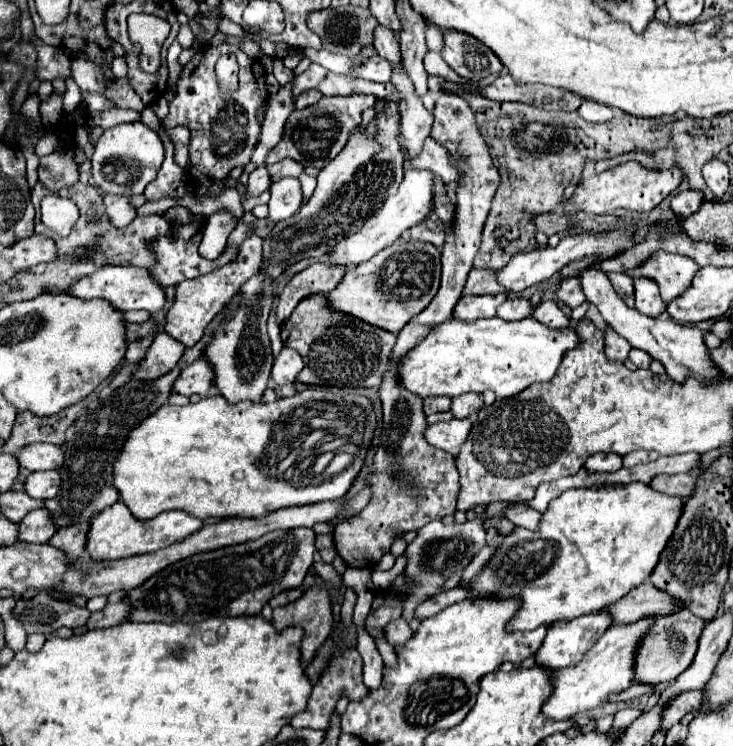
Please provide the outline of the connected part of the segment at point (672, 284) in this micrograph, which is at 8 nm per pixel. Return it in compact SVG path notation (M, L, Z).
M658 250L642 264L632 270L626 270L624 274L630 278L654 280L660 288L660 298L668 304L670 300L674 300L674 296L680 296L690 286L694 272L698 272L698 264L694 264L694 260Z

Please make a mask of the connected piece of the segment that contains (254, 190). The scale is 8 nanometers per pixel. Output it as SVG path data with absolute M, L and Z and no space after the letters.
M258 166L254 172L250 172L248 176L248 184L246 184L246 194L244 198L252 198L262 194L264 190L270 188L270 176L266 172L266 166Z

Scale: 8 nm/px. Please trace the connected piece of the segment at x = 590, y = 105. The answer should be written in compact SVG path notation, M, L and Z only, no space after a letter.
M582 102L578 114L584 116L586 120L590 120L590 122L608 122L608 120L614 118L612 108L602 106L602 104L598 104L598 102Z

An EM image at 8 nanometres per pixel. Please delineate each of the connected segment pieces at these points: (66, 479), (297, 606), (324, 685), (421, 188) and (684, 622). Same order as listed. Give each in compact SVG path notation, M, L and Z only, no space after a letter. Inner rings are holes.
M206 334L194 348L188 348L184 352L182 356L184 362L180 362L166 376L160 376L156 380L130 380L122 388L114 390L106 400L98 402L94 408L78 416L74 424L76 436L66 442L64 464L58 470L60 480L62 480L60 492L54 498L44 500L44 508L50 512L54 526L64 528L64 526L88 522L92 520L92 516L100 514L104 508L118 502L118 492L110 488L110 480L112 480L112 464L118 456L118 448L122 446L122 440L128 436L134 424L140 424L140 420L150 416L150 412L154 412L168 400L170 384L174 382L174 376L178 376L178 372L186 364L202 358L202 344L206 344Z
M312 586L296 602L274 608L272 626L280 632L288 626L300 626L304 630L300 644L302 664L308 664L324 640L332 634L332 606L328 590L322 586Z
M338 648L334 652L334 658L330 660L328 670L322 674L322 678L318 680L318 684L312 688L312 694L308 698L308 706L304 712L298 712L292 720L290 726L294 728L302 728L302 726L316 726L318 730L326 730L330 724L330 712L334 710L338 698L342 692L348 692L350 700L360 700L362 696L366 696L366 686L362 682L362 658L356 652L356 648Z
M406 170L404 172L404 180L398 188L398 192L390 198L384 200L384 204L364 222L364 226L350 234L344 236L328 254L328 262L332 266L358 266L366 260L370 260L374 254L378 254L382 248L390 246L396 238L400 238L400 234L408 228L412 228L414 224L418 224L420 220L424 220L428 216L428 212L432 210L432 196L434 196L434 180L432 180L432 172L428 170Z
M680 610L678 614L660 616L642 636L636 656L634 656L634 682L636 684L662 684L676 680L690 664L698 648L698 638L702 634L704 620ZM678 634L678 636L676 636Z

